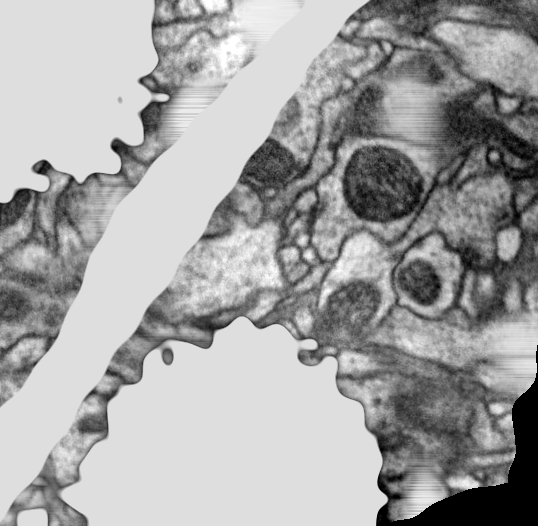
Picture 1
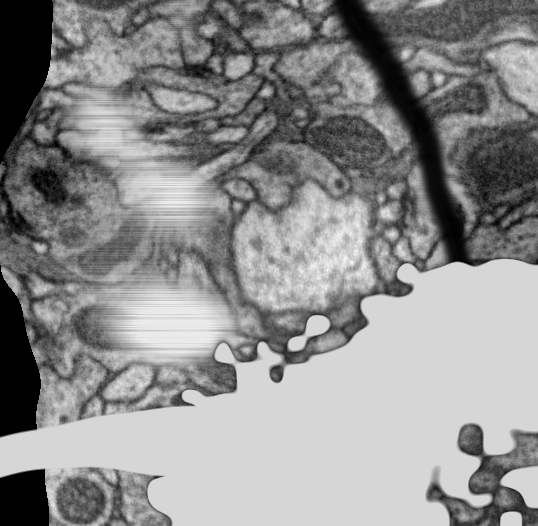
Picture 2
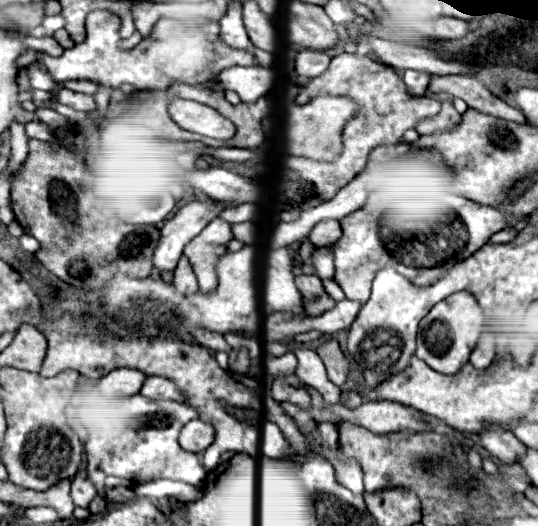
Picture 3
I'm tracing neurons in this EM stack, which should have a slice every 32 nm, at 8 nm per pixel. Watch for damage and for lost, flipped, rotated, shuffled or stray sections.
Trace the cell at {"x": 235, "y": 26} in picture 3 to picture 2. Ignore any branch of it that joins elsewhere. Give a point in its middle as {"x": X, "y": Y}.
{"x": 210, "y": 28}

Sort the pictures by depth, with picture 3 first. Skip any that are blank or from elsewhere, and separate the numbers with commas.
3, 1, 2

